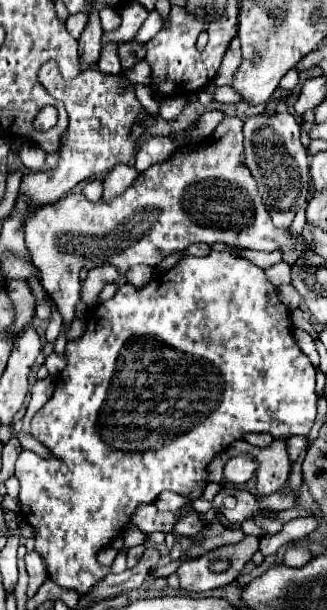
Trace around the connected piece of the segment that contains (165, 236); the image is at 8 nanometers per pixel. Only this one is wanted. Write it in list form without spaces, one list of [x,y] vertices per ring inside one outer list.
[[[223,118],[217,126],[215,134],[209,140],[199,144],[187,144],[173,152],[173,162],[153,164],[133,180],[133,184],[113,198],[111,202],[89,202],[81,192],[69,194],[57,202],[37,206],[31,214],[25,216],[25,246],[41,270],[41,284],[53,296],[57,310],[63,316],[63,322],[69,324],[75,316],[75,302],[79,300],[79,270],[101,264],[113,264],[125,274],[133,264],[145,266],[159,266],[163,258],[169,254],[181,252],[191,244],[205,242],[205,244],[225,244],[261,252],[281,250],[285,262],[295,262],[301,254],[311,250],[305,244],[303,236],[295,236],[291,228],[277,228],[271,222],[271,216],[265,208],[261,194],[257,192],[257,182],[251,178],[247,166],[239,164],[239,154],[243,152],[243,122],[239,118]]]

